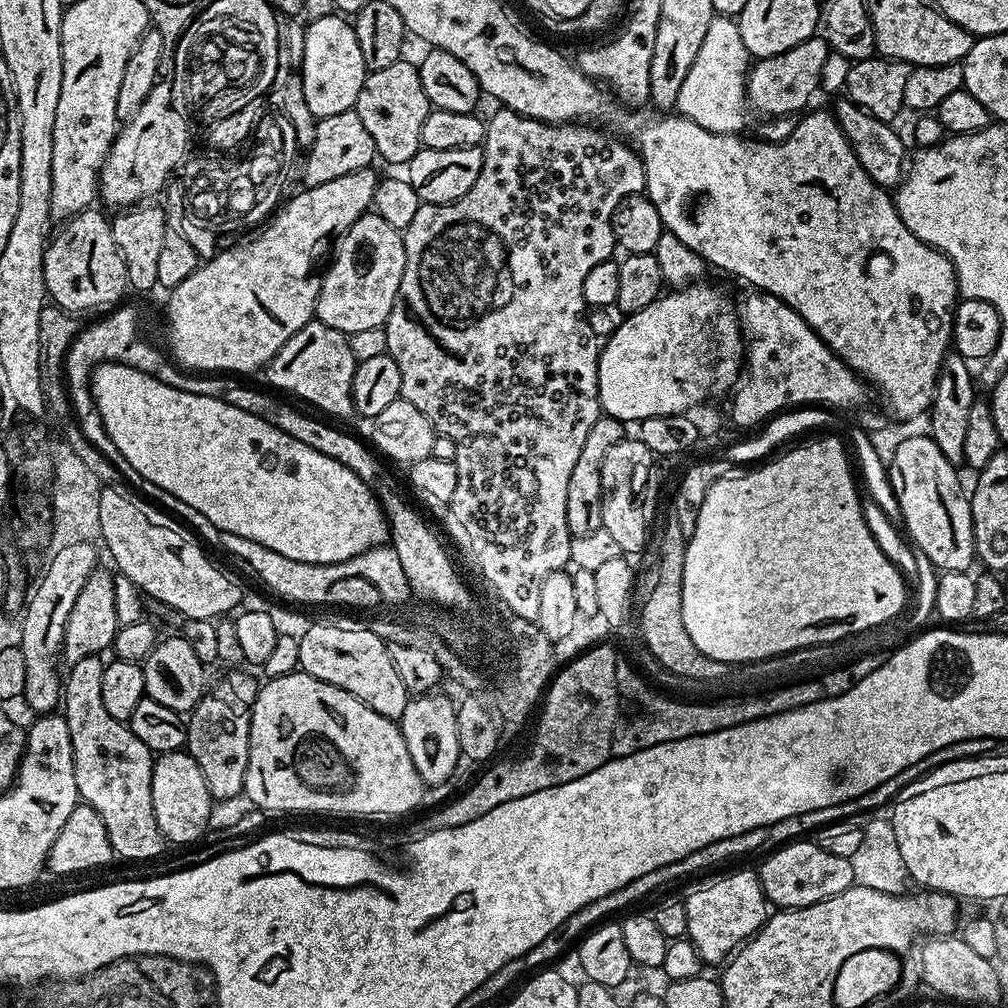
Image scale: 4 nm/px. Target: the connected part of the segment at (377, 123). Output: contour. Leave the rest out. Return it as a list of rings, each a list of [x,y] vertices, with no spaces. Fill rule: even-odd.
[[[407,58],[395,60],[390,66],[386,66],[377,72],[368,72],[364,78],[364,85],[356,99],[354,111],[358,118],[366,125],[366,130],[370,133],[370,138],[374,138],[377,157],[388,164],[407,165],[410,158],[420,151],[420,135],[422,134],[422,122],[426,122],[430,105],[426,98],[426,90],[422,90],[422,78],[420,77],[419,67],[415,63],[411,64]]]

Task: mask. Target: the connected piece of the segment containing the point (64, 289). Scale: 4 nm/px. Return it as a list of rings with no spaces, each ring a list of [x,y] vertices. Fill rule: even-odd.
[[[96,211],[80,212],[65,219],[60,233],[58,228],[44,251],[44,284],[48,287],[48,296],[53,305],[69,314],[81,314],[91,308],[107,309],[128,288],[126,266],[114,242],[109,217]]]

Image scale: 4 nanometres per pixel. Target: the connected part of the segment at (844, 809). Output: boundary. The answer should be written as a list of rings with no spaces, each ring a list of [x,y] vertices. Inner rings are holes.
[[[985,736],[982,738],[970,738],[969,740],[963,740],[962,742],[954,742],[942,750],[938,750],[934,754],[922,758],[922,762],[918,762],[914,766],[902,770],[897,776],[890,778],[890,782],[882,782],[882,786],[878,786],[874,790],[870,790],[866,794],[862,794],[850,802],[842,802],[838,806],[826,806],[822,810],[810,810],[806,814],[798,814],[797,816],[791,816],[790,818],[782,818],[784,824],[781,824],[780,822],[771,824],[767,830],[772,833],[771,839],[774,840],[778,846],[783,846],[793,840],[807,837],[809,834],[825,828],[828,824],[847,821],[849,819],[847,816],[852,816],[855,812],[864,812],[863,814],[868,814],[873,810],[883,809],[885,805],[895,799],[896,795],[898,795],[908,783],[912,783],[920,777],[927,775],[928,772],[932,772],[935,768],[943,766],[943,764],[952,763],[958,759],[974,759],[978,756],[993,756],[996,753],[999,753],[1001,748],[1001,741],[995,740],[994,738],[986,738]]]

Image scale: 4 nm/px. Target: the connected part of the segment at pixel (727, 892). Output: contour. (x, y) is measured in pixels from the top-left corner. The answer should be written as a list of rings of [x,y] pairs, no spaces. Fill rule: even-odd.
[[[728,872],[705,888],[696,888],[683,897],[686,906],[687,940],[698,950],[705,965],[723,965],[741,944],[755,936],[770,915],[770,905],[764,897],[759,875],[752,872]]]

